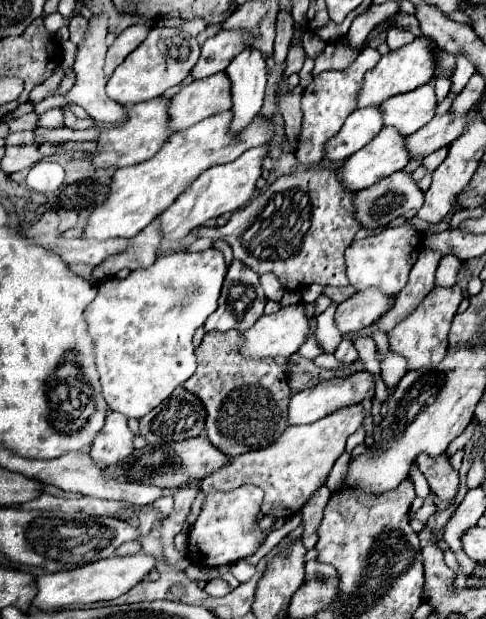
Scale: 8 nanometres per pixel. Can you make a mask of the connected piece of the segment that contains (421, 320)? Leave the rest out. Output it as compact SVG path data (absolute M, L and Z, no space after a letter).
M457 285L449 289L433 289L419 303L419 307L413 309L413 313L409 313L401 323L397 323L391 331L387 331L389 349L407 359L407 371L417 371L425 365L437 365L445 357L449 327L461 299L463 299L463 293Z

